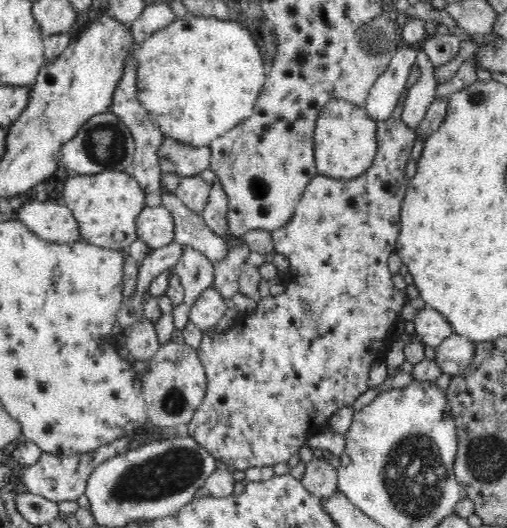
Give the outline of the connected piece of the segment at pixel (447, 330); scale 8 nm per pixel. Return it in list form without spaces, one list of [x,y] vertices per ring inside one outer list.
[[[431,307],[417,311],[412,321],[415,326],[414,336],[424,347],[435,348],[453,334],[447,319]]]

